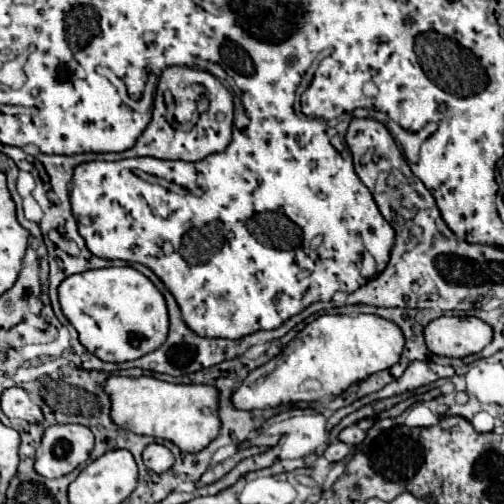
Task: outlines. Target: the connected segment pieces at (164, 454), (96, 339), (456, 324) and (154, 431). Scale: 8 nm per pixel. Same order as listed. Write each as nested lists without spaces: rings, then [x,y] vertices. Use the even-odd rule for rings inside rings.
[[[162,444],[146,446],[142,458],[144,458],[146,468],[150,468],[156,474],[162,474],[162,472],[166,472],[166,470],[170,470],[174,466],[172,452],[166,446],[162,446]]]
[[[134,268],[88,270],[66,280],[58,288],[62,312],[78,330],[84,348],[100,360],[114,364],[136,360],[158,350],[166,340],[166,300],[158,288]]]
[[[436,318],[424,330],[428,348],[438,356],[462,358],[482,352],[492,342],[492,328],[480,318]]]
[[[110,376],[104,384],[112,400],[112,420],[136,434],[174,442],[182,452],[200,452],[220,434],[218,390],[208,384],[170,384],[152,376]]]

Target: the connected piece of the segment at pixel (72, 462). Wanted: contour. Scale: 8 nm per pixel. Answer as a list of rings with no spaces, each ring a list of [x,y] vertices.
[[[58,424],[44,432],[38,448],[36,472],[46,478],[70,474],[88,460],[94,448],[94,434],[80,424]]]

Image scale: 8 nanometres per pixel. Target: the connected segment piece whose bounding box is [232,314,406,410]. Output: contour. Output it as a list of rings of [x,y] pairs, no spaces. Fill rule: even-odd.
[[[324,314],[310,322],[276,358],[250,372],[232,394],[232,402],[240,410],[264,410],[280,404],[340,396],[348,386],[394,366],[400,360],[404,344],[406,340],[398,324],[386,318],[374,314]]]

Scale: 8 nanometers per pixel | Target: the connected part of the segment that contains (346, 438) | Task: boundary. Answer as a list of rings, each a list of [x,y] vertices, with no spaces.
[[[348,426],[348,428],[344,428],[340,434],[338,434],[338,440],[340,442],[346,442],[348,446],[356,446],[356,444],[360,444],[362,440],[364,440],[364,432],[360,430],[360,428],[356,428],[356,426]]]

